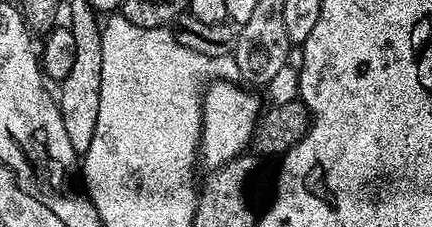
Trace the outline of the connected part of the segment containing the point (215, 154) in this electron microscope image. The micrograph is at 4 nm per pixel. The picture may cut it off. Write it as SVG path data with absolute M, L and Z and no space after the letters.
M214 80L205 87L202 95L202 145L200 158L203 163L221 168L234 161L251 145L260 119L258 98L233 86L230 80Z

